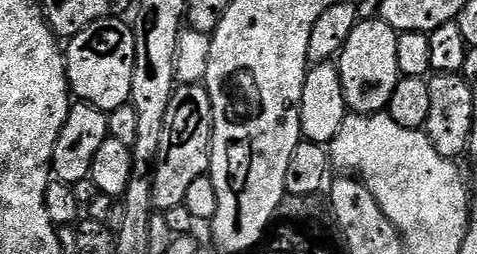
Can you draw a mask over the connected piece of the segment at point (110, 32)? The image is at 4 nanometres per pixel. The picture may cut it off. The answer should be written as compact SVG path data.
M111 16L101 18L85 26L79 34L74 35L65 43L66 79L70 82L70 93L79 102L87 102L104 111L115 110L127 105L132 92L132 72L136 56L136 40L134 27L125 17Z

